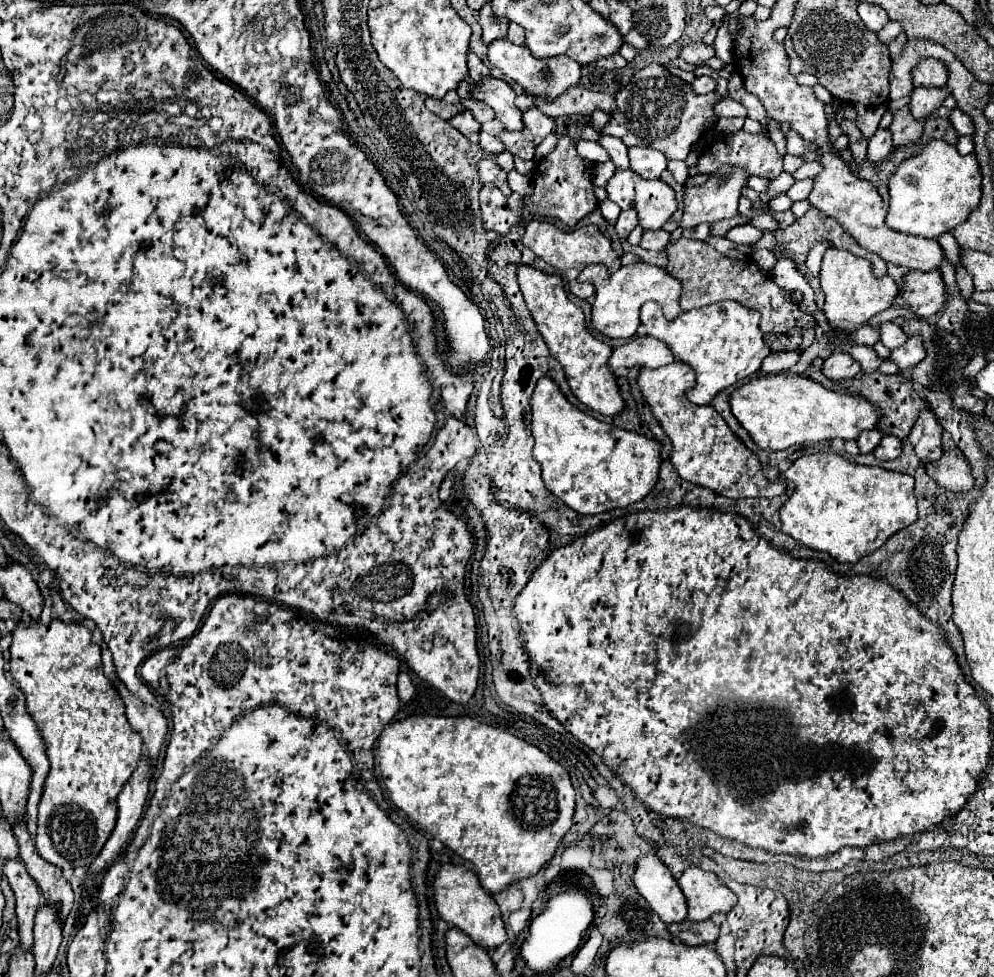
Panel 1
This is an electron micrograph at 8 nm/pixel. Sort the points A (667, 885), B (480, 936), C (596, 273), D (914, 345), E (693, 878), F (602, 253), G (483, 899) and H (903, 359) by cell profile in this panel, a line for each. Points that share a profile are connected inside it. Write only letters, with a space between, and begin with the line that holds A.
A
B G
C
D H
E
F

